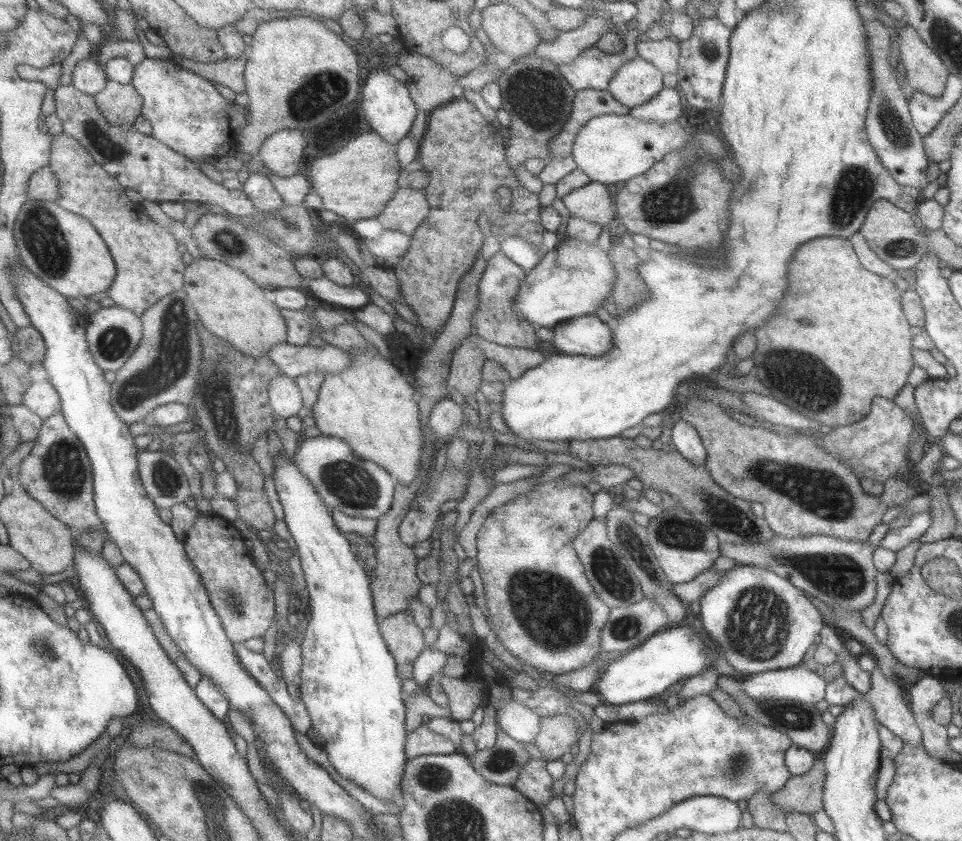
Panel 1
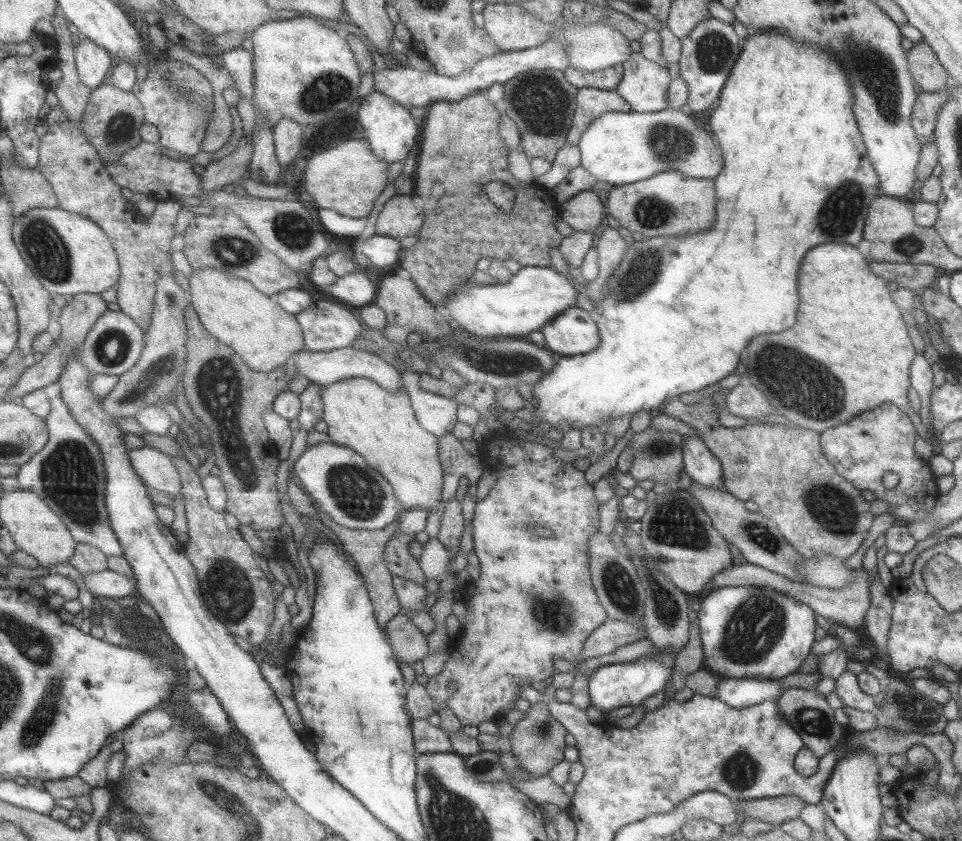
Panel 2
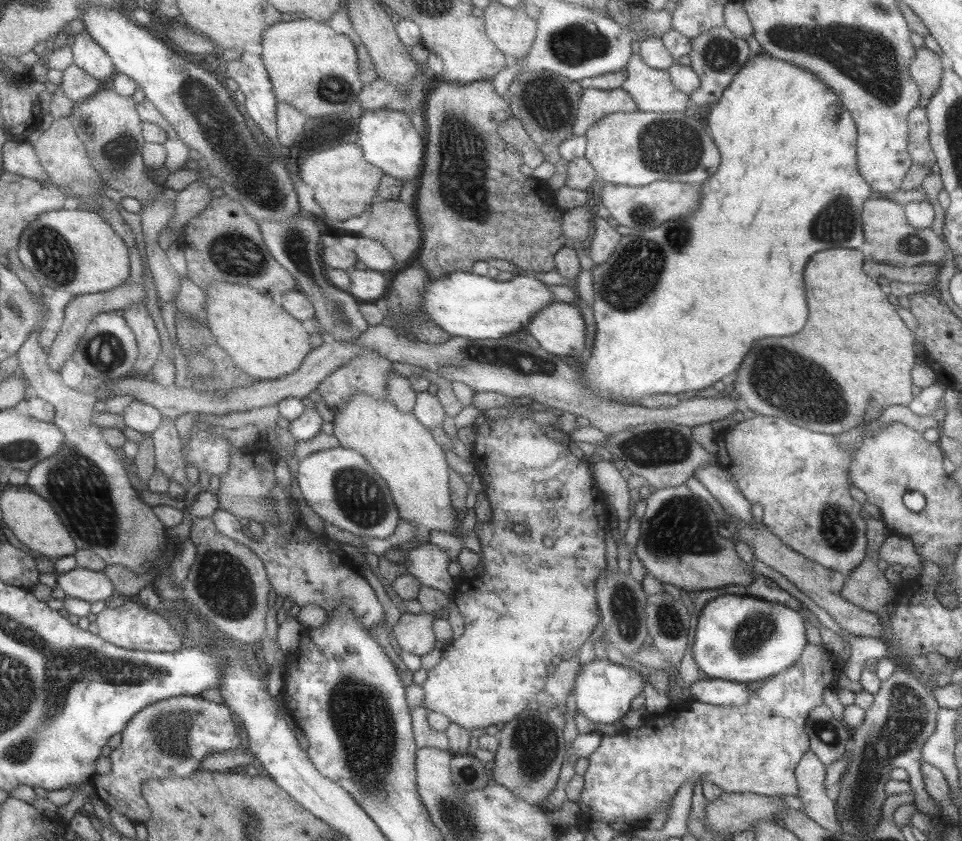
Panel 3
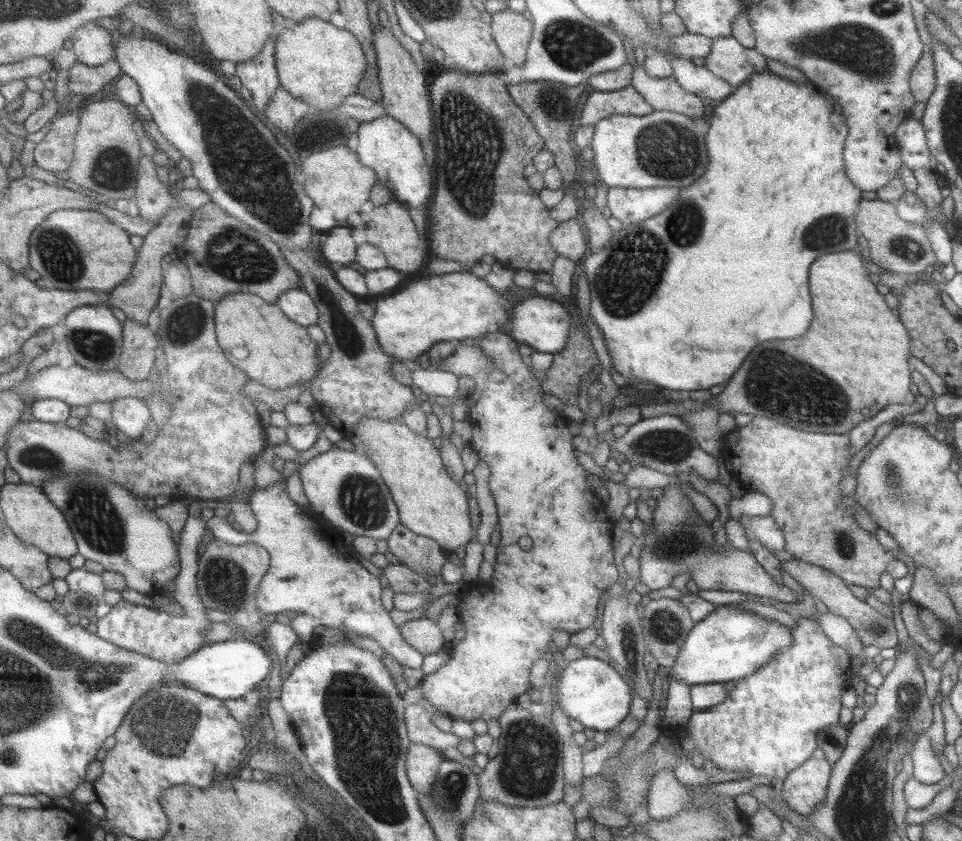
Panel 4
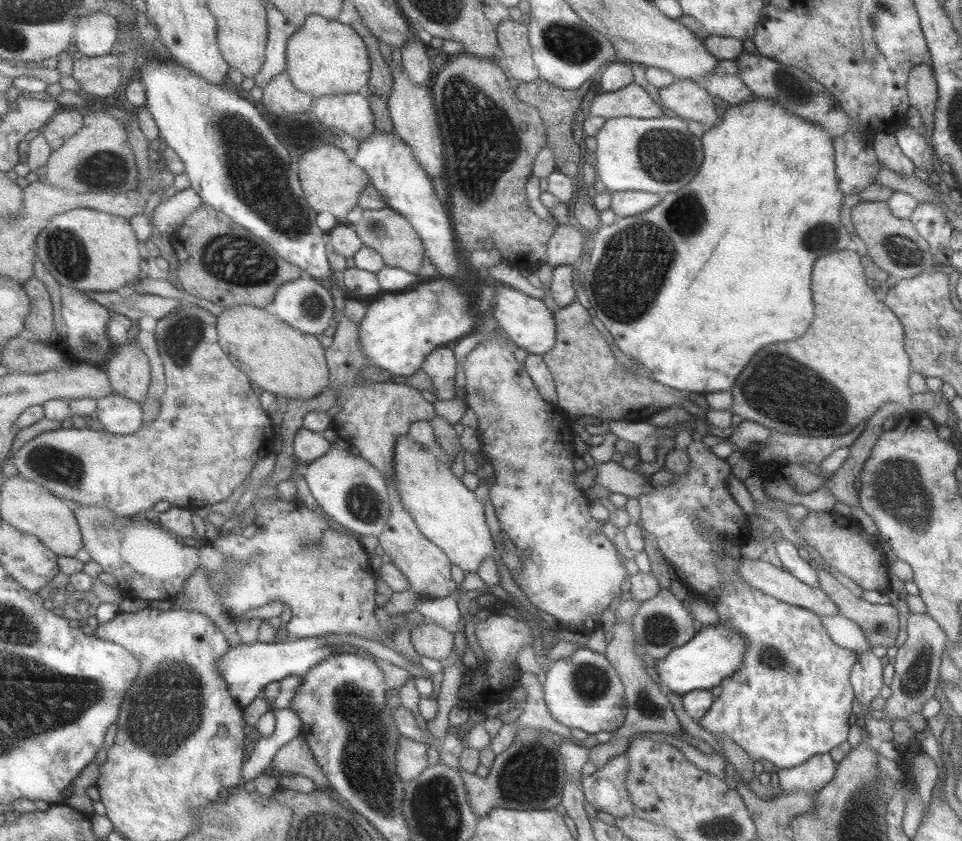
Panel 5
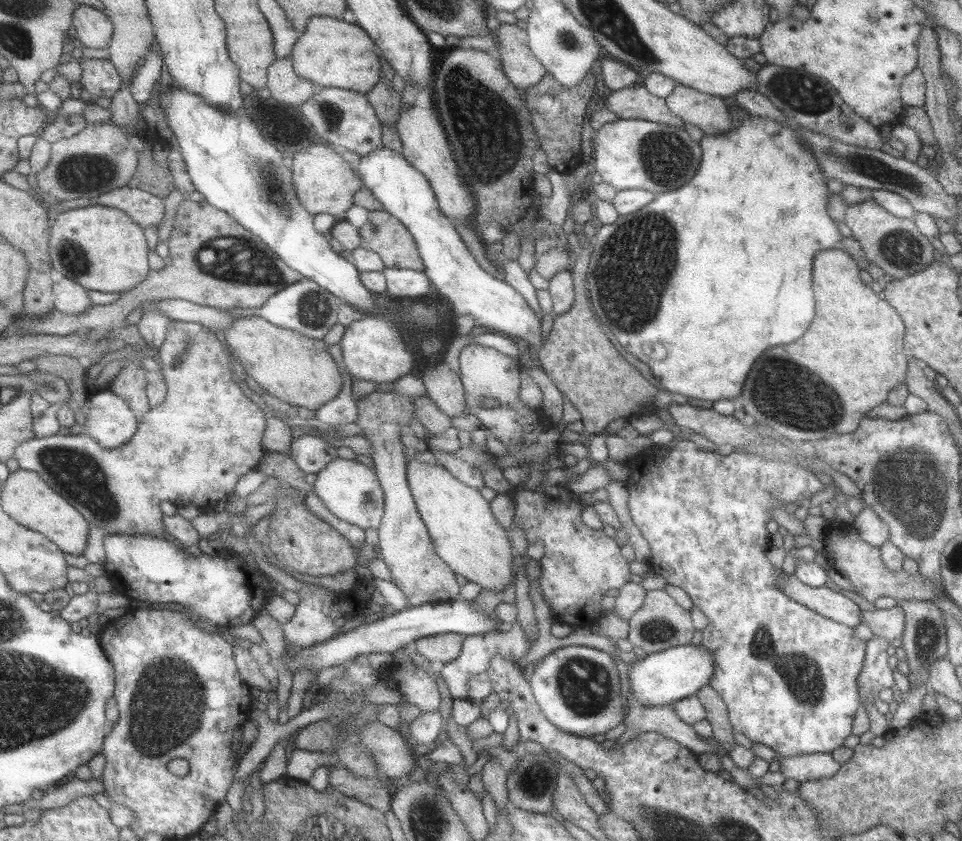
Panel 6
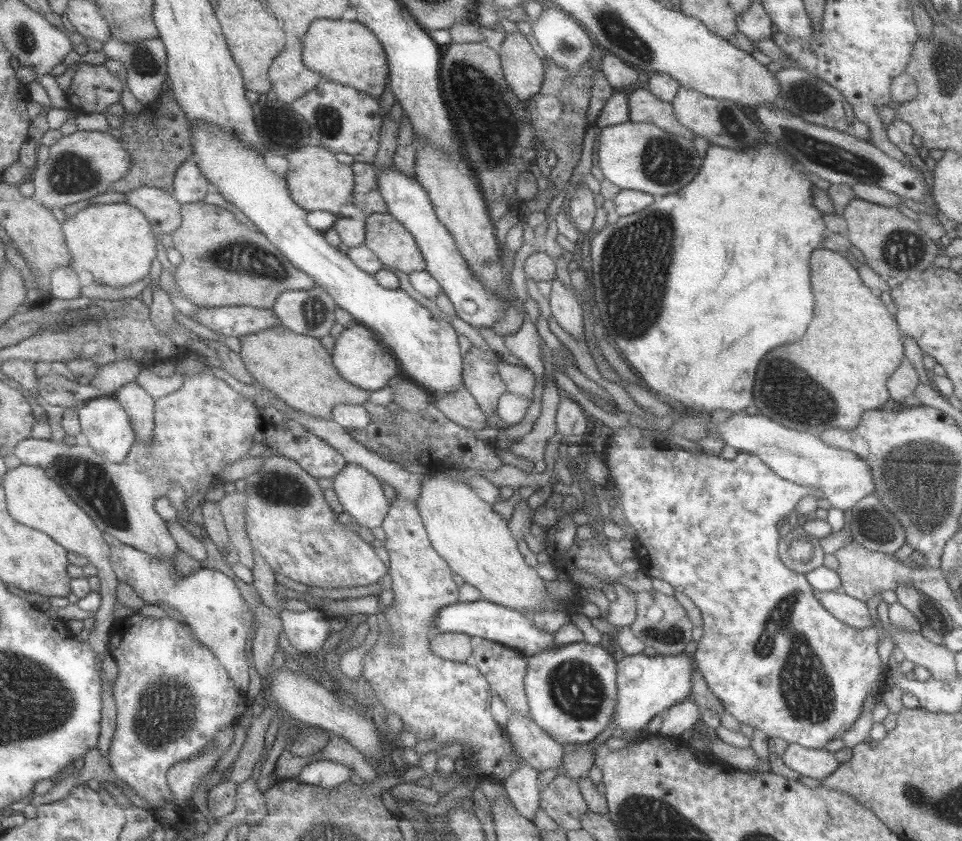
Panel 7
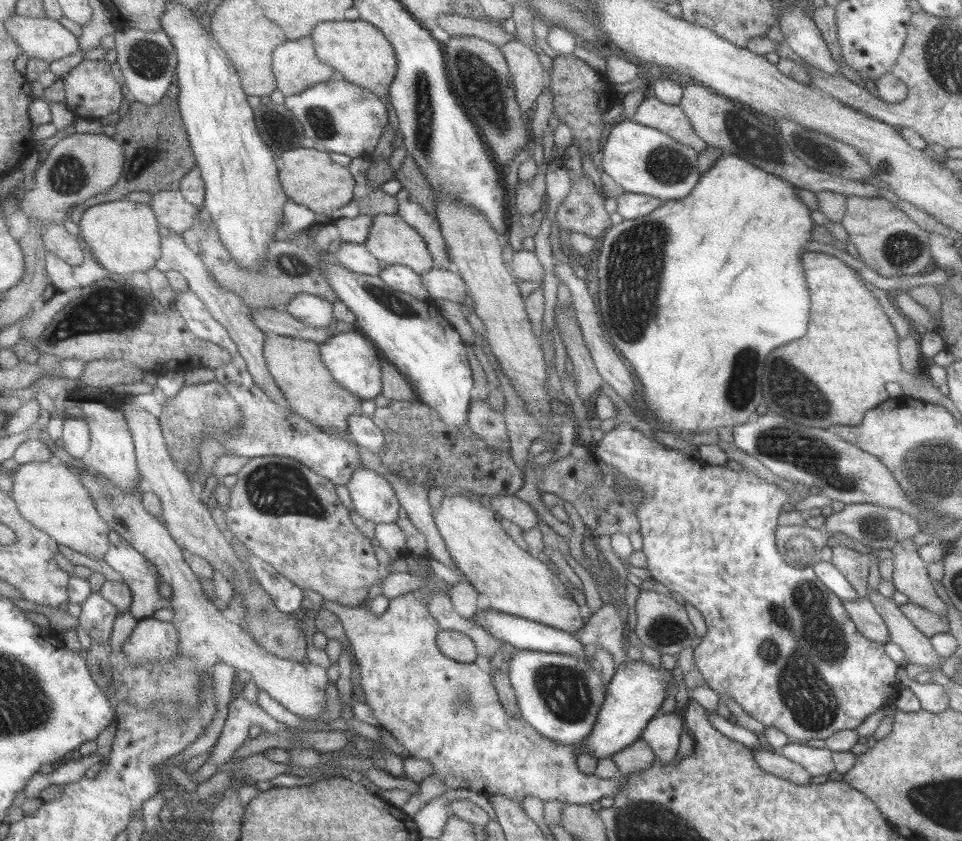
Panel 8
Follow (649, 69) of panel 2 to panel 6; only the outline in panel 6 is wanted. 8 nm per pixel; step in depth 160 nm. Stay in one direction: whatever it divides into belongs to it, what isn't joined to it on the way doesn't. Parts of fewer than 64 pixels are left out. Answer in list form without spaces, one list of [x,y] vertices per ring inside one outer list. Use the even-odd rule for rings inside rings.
[[[679,83],[664,101],[671,114],[701,129],[705,135],[727,132],[740,123],[731,118],[722,97],[702,93]]]

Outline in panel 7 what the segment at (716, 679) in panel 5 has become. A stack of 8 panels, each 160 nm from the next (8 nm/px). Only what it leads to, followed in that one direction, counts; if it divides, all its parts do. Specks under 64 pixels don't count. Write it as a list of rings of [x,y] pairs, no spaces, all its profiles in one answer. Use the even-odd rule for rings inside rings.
[[[681,651],[674,655],[646,656],[642,652],[639,654],[625,655],[616,663],[616,705],[610,727],[618,730],[618,735],[622,730],[642,730],[647,726],[649,720],[657,714],[664,714],[670,706],[689,698],[691,688],[691,675],[694,670],[698,670],[694,655]]]

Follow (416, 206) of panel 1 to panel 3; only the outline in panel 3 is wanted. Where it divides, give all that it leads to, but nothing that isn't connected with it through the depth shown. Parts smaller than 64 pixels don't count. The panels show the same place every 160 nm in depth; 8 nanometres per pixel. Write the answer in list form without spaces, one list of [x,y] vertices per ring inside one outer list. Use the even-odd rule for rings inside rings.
[[[384,199],[380,203],[372,204],[370,219],[364,228],[364,234],[373,240],[378,240],[387,248],[396,262],[413,264],[421,246],[421,231],[418,216],[412,204],[405,204],[399,199]]]

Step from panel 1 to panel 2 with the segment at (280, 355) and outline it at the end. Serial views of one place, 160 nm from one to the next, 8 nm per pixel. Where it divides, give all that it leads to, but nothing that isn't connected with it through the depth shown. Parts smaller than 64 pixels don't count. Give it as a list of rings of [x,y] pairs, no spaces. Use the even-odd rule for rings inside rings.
[[[346,347],[331,352],[314,352],[303,350],[299,354],[295,354],[295,358],[291,358],[290,363],[295,365],[298,375],[305,376],[313,383],[318,383],[320,386],[329,386],[331,384],[343,381],[347,378],[367,378],[371,382],[375,382],[377,386],[381,386],[383,390],[395,394],[397,390],[404,392],[403,383],[401,383],[401,374],[389,366],[378,356],[361,350],[353,350],[351,347]]]

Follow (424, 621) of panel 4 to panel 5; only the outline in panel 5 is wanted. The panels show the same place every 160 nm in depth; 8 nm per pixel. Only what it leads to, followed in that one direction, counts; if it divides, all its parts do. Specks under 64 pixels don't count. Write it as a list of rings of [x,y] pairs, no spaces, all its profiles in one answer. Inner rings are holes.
[[[419,623],[410,628],[410,641],[415,652],[440,661],[453,650],[453,633],[435,623]]]

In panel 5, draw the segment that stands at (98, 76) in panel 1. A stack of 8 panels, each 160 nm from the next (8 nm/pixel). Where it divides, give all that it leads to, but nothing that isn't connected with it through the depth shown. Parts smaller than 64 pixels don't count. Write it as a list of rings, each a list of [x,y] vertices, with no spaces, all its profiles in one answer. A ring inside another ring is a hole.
[[[99,11],[78,18],[77,23],[73,49],[81,51],[84,56],[108,55],[119,42],[117,32],[121,24],[118,17]]]

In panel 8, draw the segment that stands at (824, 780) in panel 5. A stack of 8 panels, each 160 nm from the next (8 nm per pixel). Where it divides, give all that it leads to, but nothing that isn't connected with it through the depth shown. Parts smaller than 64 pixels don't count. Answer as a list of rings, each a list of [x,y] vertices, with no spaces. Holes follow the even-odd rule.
[[[788,742],[775,752],[799,764],[810,776],[825,776],[834,770],[831,751],[827,747],[814,748],[804,744]]]

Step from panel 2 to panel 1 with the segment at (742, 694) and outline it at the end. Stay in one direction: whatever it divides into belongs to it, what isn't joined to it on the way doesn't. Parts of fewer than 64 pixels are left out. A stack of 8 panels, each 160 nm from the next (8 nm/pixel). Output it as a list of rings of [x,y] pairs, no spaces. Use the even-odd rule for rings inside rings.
[[[802,664],[740,677],[742,691],[756,701],[785,699],[814,704],[824,698],[825,680]]]

